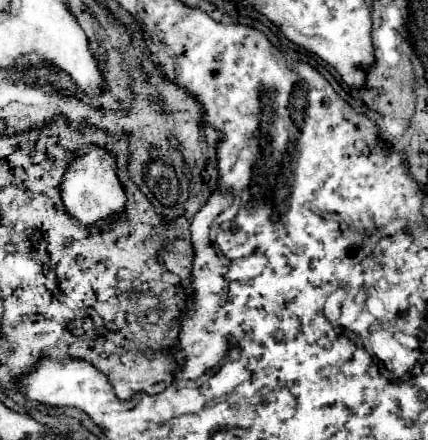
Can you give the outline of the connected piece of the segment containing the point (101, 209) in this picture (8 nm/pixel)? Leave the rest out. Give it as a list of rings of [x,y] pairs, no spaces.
[[[90,143],[84,147],[82,157],[70,159],[68,167],[60,179],[60,199],[64,205],[64,211],[76,219],[84,227],[102,229],[104,225],[112,225],[120,221],[126,215],[126,187],[116,177],[116,155],[112,155],[108,149],[98,147],[96,143]]]

